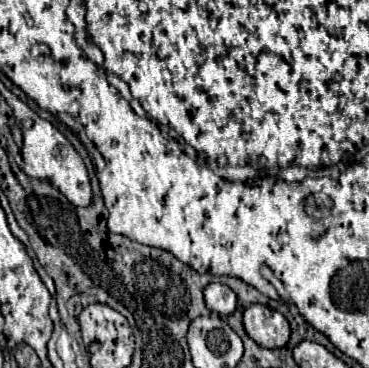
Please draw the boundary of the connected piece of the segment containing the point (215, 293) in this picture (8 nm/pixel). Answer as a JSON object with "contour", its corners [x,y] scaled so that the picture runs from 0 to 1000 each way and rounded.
{"contour":[[[569,769],[553,785],[553,807],[558,807],[558,834],[580,851],[591,851],[602,867],[612,867],[618,856],[634,851],[640,840],[640,796],[596,769]]]}

